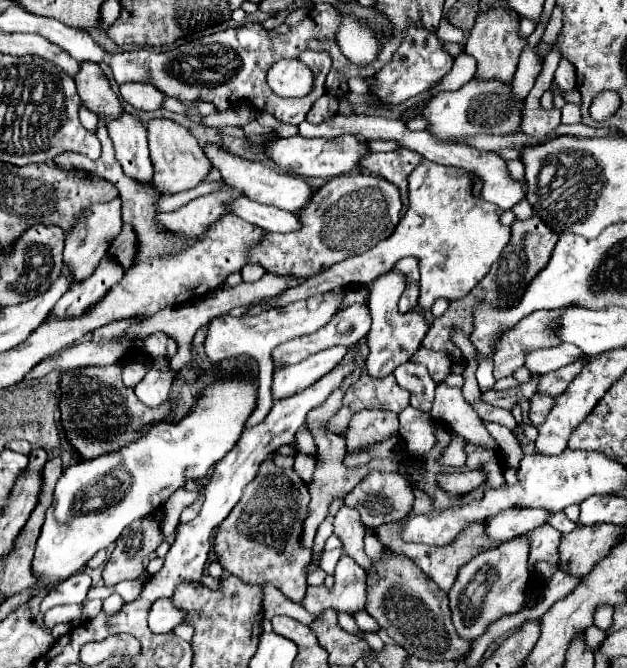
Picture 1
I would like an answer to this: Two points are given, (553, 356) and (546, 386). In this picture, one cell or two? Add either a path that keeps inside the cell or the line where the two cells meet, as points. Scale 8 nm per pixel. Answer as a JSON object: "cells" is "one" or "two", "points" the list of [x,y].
{"cells":"two","points":[[539,376],[550,373],[550,371],[560,370],[570,363],[575,363],[583,354]]}

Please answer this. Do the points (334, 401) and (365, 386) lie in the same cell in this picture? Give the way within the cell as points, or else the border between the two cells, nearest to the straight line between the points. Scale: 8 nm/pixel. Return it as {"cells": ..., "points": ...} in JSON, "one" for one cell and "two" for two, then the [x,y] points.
{"cells":"two","points":[[342,433],[335,434],[326,431],[326,423],[342,406],[342,399],[347,388],[356,383],[364,371]]}

